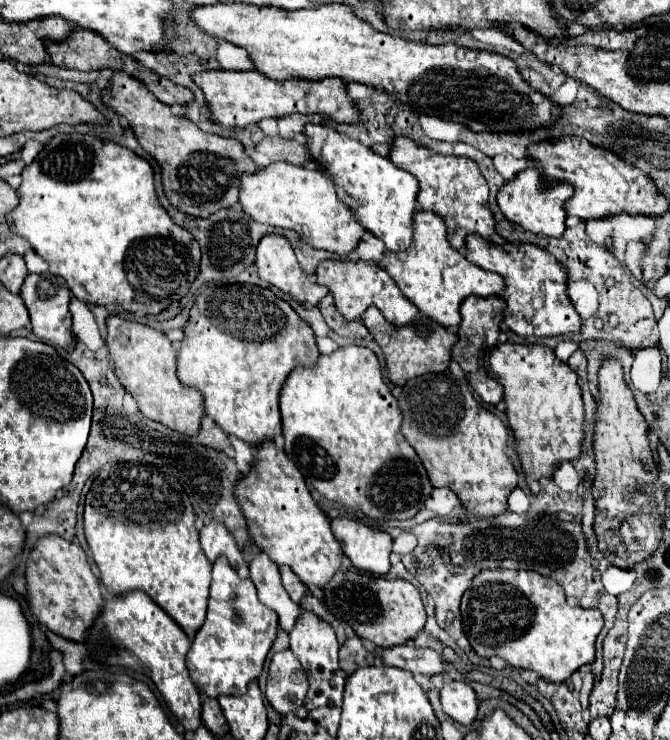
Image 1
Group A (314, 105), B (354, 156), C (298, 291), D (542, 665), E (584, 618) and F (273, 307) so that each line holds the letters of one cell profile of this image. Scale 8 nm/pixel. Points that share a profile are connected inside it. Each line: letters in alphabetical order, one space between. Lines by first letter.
A
B
C
D E
F

